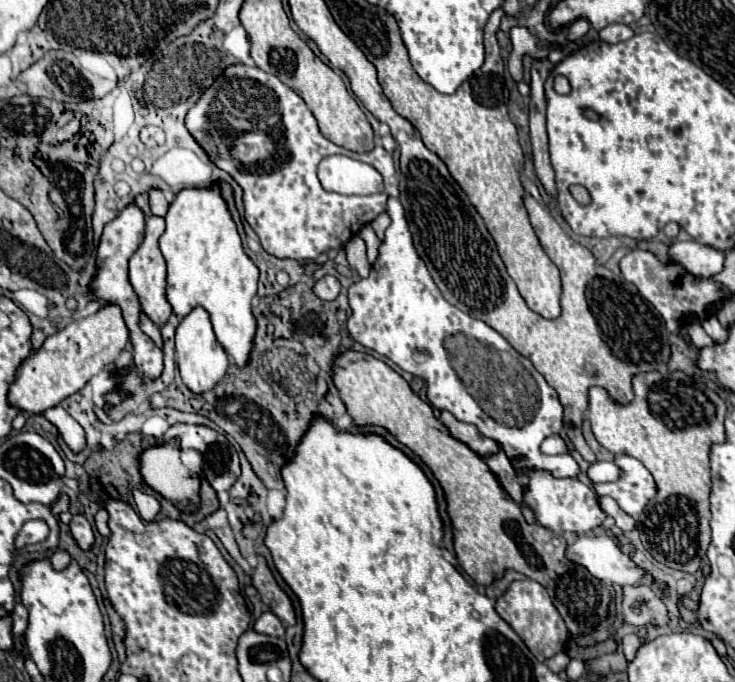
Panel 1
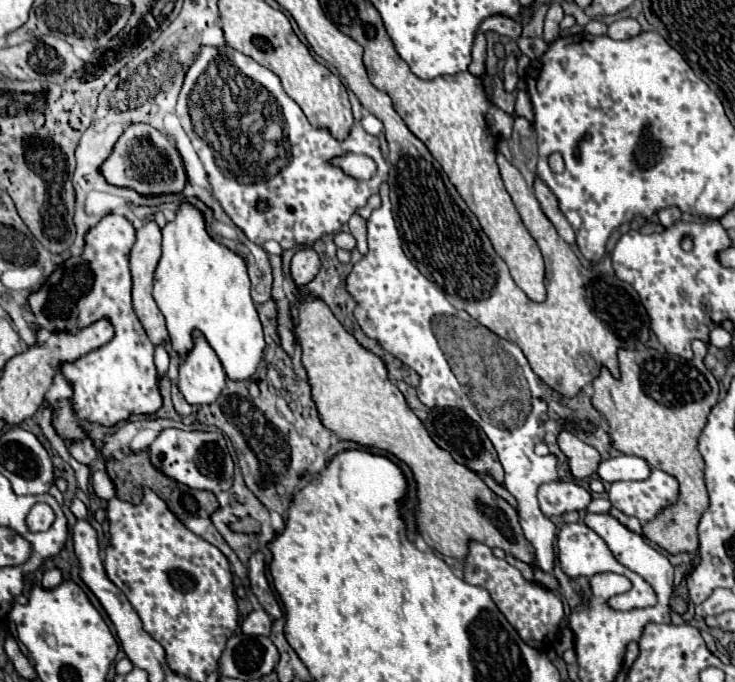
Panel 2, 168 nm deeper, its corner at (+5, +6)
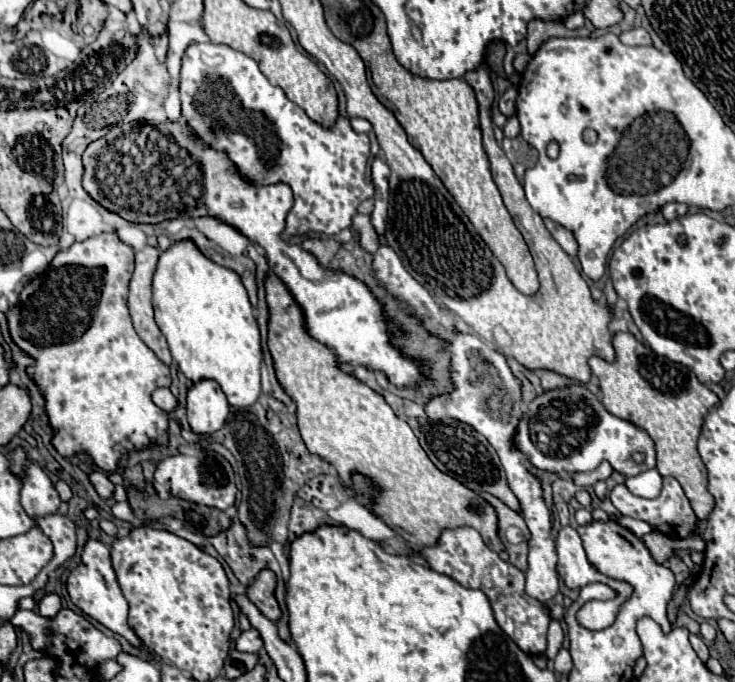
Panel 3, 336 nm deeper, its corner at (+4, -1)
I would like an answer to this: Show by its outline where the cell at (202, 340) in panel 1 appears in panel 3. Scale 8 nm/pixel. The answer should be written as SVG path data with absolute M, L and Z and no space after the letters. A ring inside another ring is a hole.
M202 380L188 390L188 422L196 434L220 430L228 416L228 402L214 380Z

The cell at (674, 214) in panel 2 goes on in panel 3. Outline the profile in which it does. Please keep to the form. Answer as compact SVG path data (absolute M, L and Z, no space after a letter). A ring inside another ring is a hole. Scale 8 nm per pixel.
M670 202L662 208L662 214L666 220L674 220L678 216L684 216L688 212L688 206L686 204L680 204L680 202Z

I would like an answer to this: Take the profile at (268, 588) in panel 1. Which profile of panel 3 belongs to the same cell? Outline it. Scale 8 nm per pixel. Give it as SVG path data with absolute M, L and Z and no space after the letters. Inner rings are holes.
M262 570L256 580L248 586L246 596L258 606L258 610L272 622L278 622L280 618L280 606L274 596L276 588L276 576L272 570Z

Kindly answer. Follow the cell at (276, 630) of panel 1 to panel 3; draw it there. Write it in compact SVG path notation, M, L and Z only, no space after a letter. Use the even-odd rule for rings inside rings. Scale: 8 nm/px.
M250 628L248 632L242 632L242 636L236 640L236 650L240 650L240 652L256 654L256 652L262 650L262 646L264 646L262 638L254 628Z

